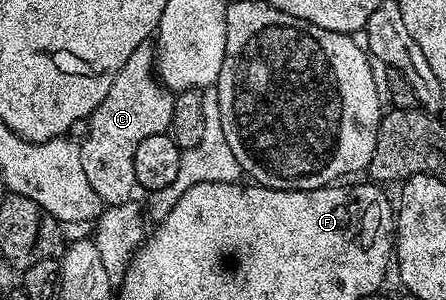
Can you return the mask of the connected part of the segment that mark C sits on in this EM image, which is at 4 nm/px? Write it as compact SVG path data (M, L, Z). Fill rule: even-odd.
M147 42L136 46L128 62L120 68L120 74L116 74L116 82L112 82L112 90L108 90L104 102L88 117L86 141L80 144L84 172L103 205L123 204L135 195L136 146L144 138L152 138L152 134L166 132L171 127L175 97L156 71L155 45Z

